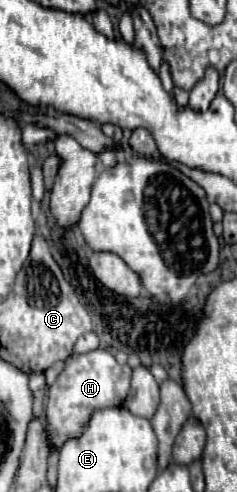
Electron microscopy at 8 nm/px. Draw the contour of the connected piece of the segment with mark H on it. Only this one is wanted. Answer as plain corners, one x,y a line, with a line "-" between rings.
96,349
86,355
70,355
64,371
48,389
46,417
52,443
60,447
70,437
78,437
78,433
82,433
82,425
90,419
94,409
122,405
130,391
130,373
132,369
128,365
118,365
114,355
106,349

